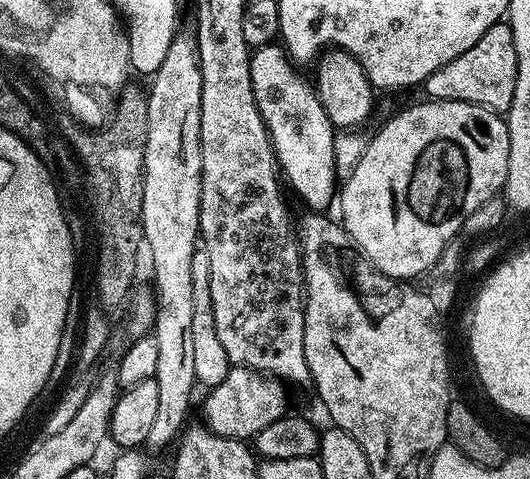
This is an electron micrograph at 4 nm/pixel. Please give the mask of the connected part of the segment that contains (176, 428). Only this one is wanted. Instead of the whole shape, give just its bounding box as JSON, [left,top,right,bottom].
[142,28,202,449]

